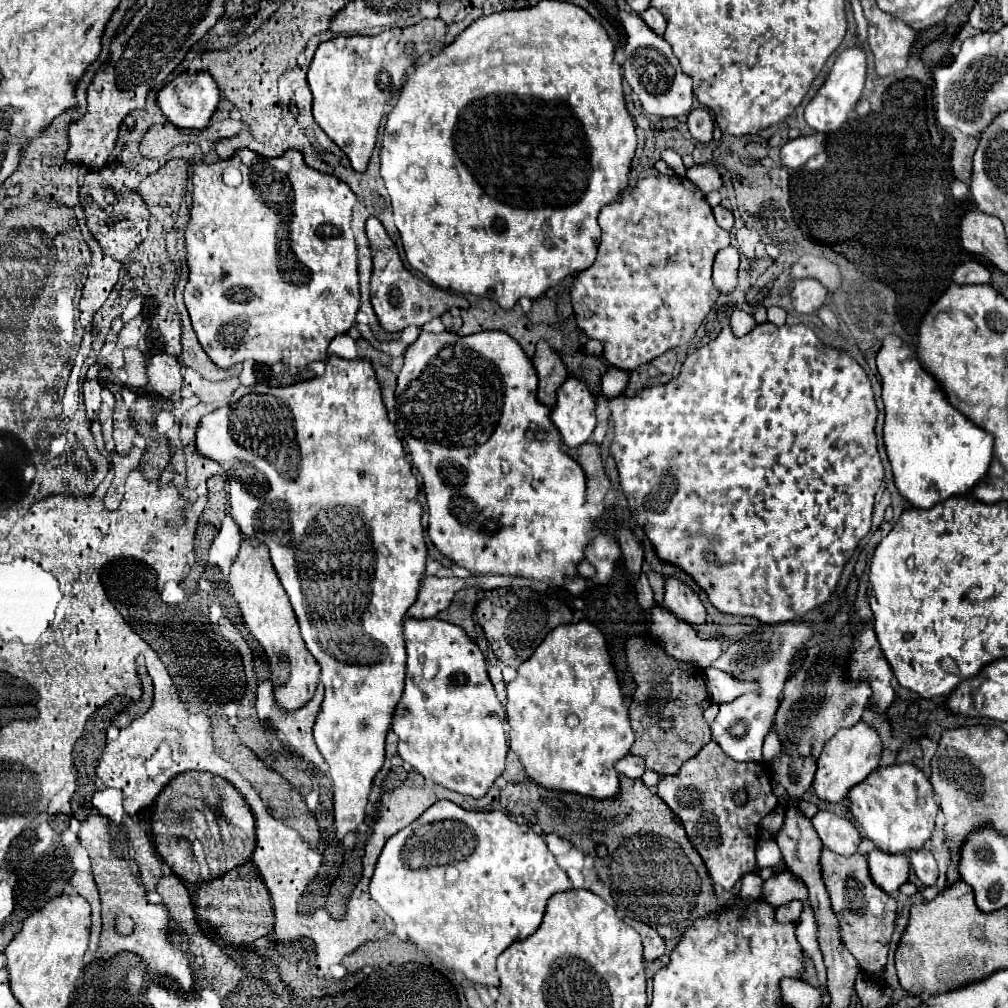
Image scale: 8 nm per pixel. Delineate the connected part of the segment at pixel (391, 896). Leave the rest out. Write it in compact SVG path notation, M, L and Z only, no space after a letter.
M438 800L434 806L430 806L418 820L414 820L410 826L406 826L404 830L400 830L398 834L394 834L378 862L376 862L376 870L374 870L374 876L370 880L370 896L378 902L378 906L396 922L400 924L406 934L408 934L408 940L414 942L422 952L426 954L434 954L436 958L440 958L448 968L456 970L456 972L462 972L470 982L474 984L482 984L486 988L490 986L498 986L498 972L494 970L494 964L496 964L496 958L500 952L504 952L510 944L514 944L516 940L524 940L528 938L530 934L534 934L538 930L538 926L542 924L542 918L544 918L544 912L546 912L546 904L548 900L556 894L556 892L564 892L564 890L572 890L572 882L568 878L568 874L556 864L552 852L546 848L546 842L542 840L540 834L536 834L530 826L526 824L516 824L508 814L504 812L468 812L464 808L460 808L458 804L450 802L450 800Z

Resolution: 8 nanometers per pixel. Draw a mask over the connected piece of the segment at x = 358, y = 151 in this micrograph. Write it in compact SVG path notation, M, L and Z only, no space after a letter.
M338 36L328 42L322 42L316 48L314 60L308 68L308 84L314 94L312 114L320 128L340 146L340 150L348 156L352 168L356 172L364 172L372 150L376 146L380 116L386 114L386 106L390 96L380 92L376 82L380 80L378 72L368 72L370 54L374 50L374 36Z

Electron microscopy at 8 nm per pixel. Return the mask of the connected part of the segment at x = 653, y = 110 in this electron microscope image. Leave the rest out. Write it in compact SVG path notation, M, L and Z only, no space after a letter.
M620 12L620 20L626 30L626 46L624 46L626 60L622 64L624 80L638 96L642 108L648 114L654 114L660 118L678 118L690 112L694 102L692 78L680 70L680 62L672 54L670 44L664 38L652 34L652 30L644 26L644 20L634 12Z

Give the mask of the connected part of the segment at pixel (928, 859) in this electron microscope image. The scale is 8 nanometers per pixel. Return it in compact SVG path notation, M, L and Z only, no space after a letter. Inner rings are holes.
M914 850L912 856L910 856L910 864L916 872L916 876L920 878L920 882L924 886L930 886L938 880L938 866L936 866L936 860L932 856L932 852L928 850Z

